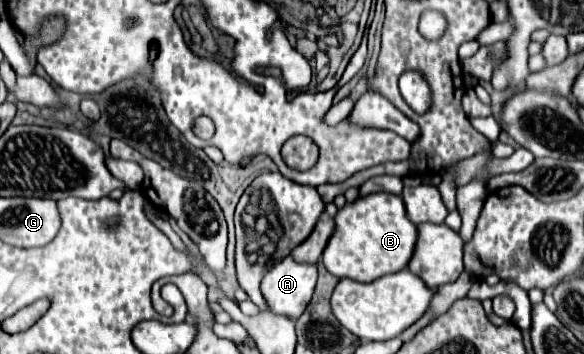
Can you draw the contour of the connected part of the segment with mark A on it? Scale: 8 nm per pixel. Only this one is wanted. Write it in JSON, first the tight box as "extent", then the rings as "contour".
{"extent":[261,256,317,320],"contour":[[[291,256],[277,262],[261,282],[261,294],[267,310],[279,316],[297,320],[307,308],[317,282],[315,264],[299,264]]]}

